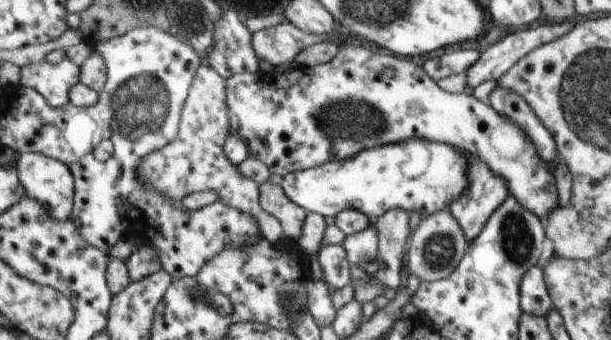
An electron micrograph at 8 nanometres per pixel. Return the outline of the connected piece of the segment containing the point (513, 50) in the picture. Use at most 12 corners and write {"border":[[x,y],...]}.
{"border":[[572,22],[529,26],[484,45],[465,70],[465,90],[497,80]]}

